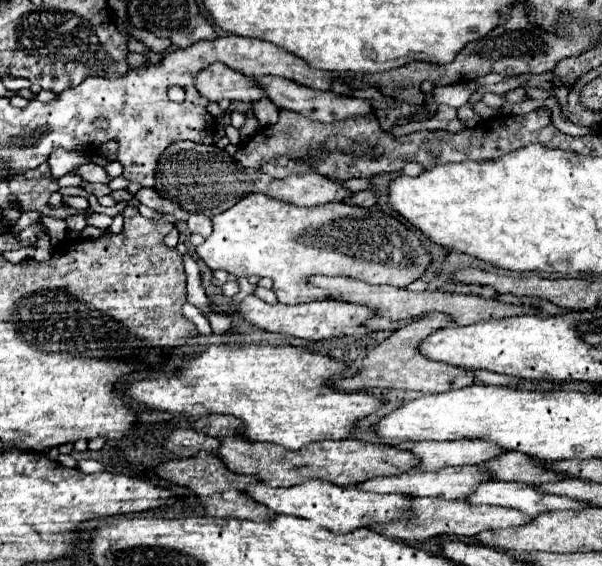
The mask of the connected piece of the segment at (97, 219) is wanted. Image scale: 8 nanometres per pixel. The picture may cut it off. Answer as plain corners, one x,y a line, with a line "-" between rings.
91,212
89,216
87,216
87,226
95,226
95,228
101,228
101,230
105,230
105,228
109,228
111,226
111,216
105,216
105,214
97,214
97,212

